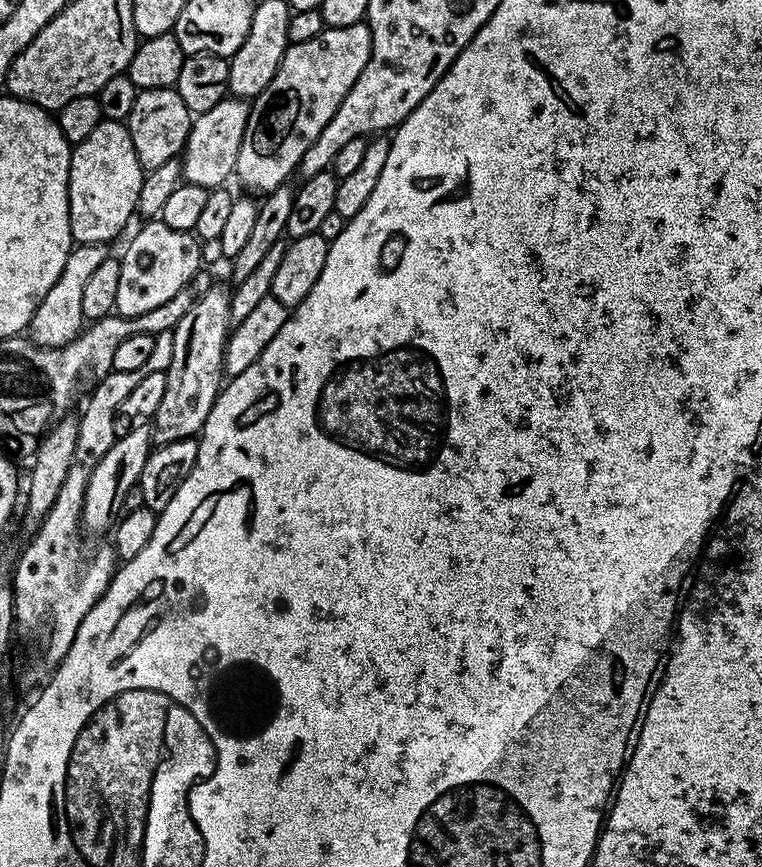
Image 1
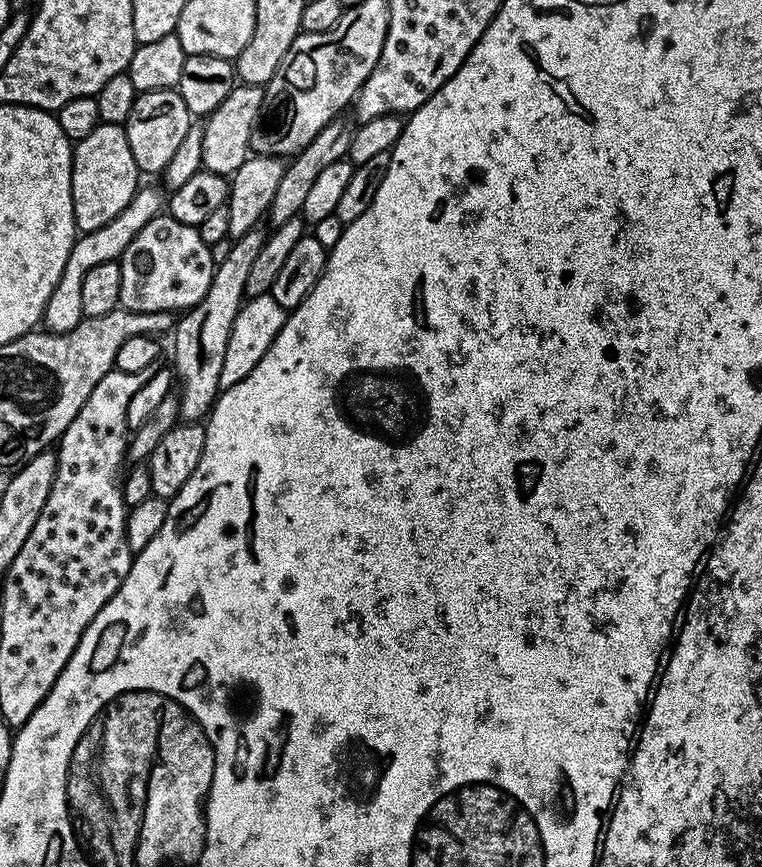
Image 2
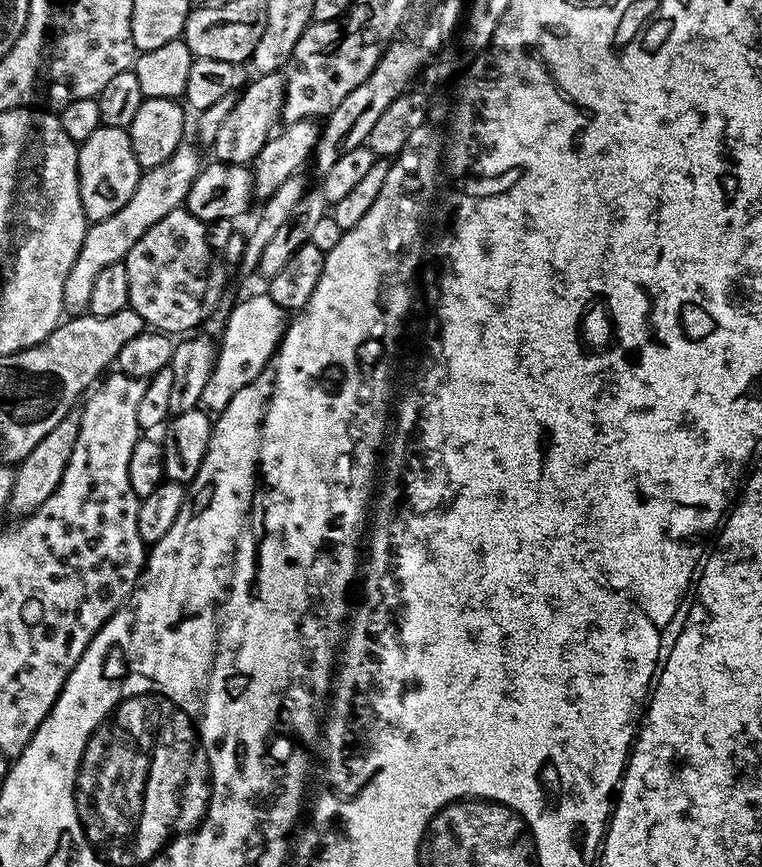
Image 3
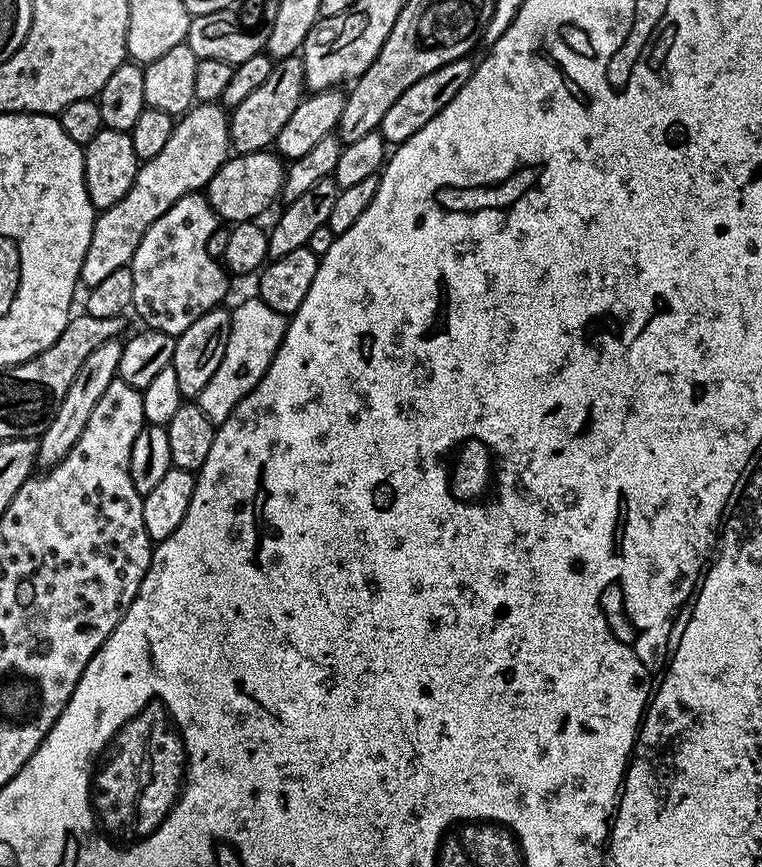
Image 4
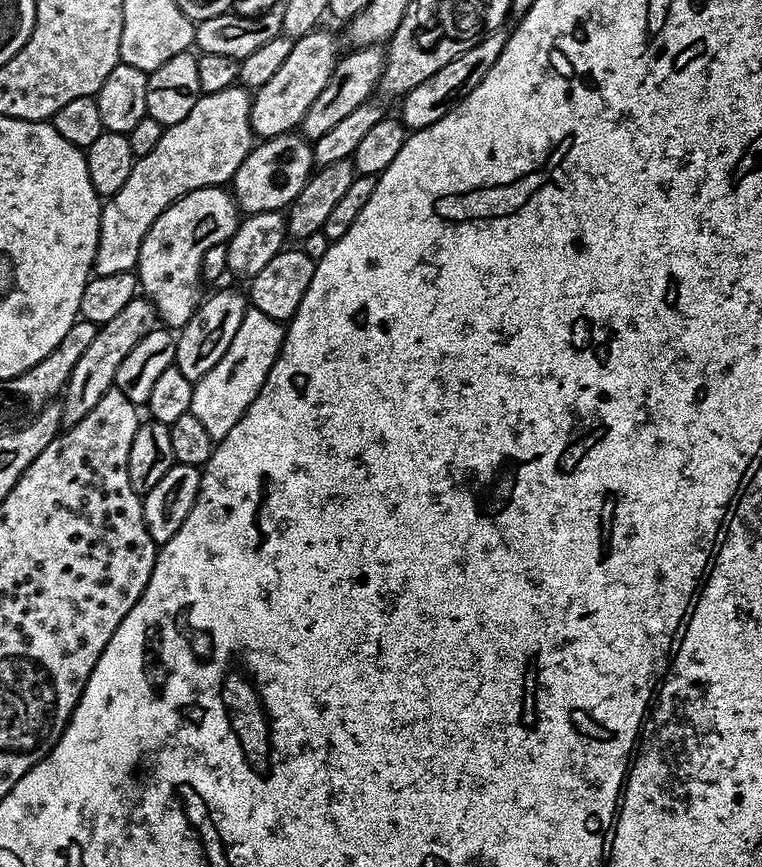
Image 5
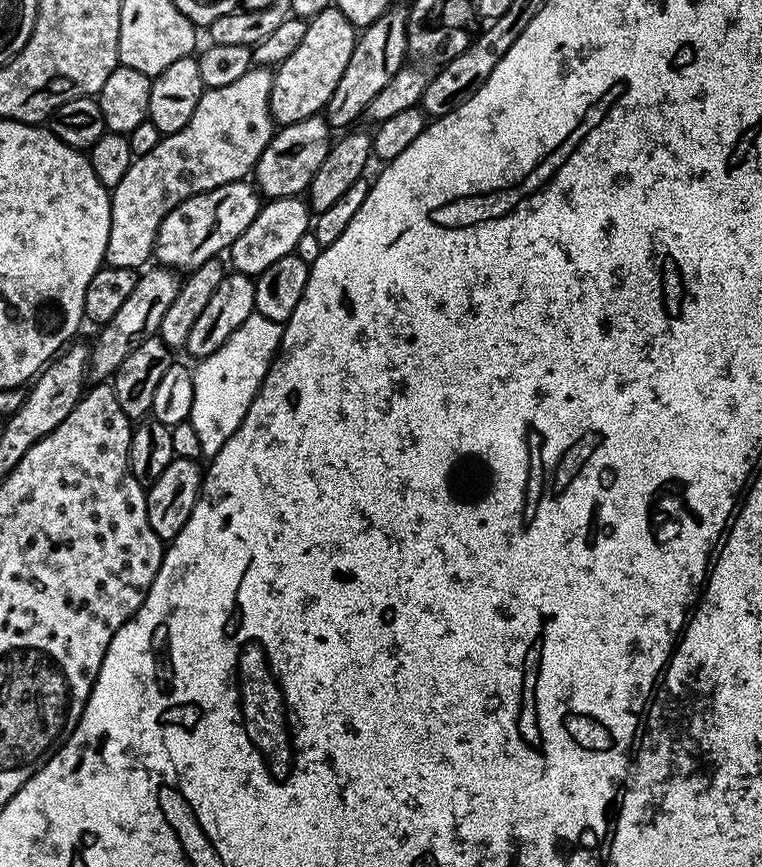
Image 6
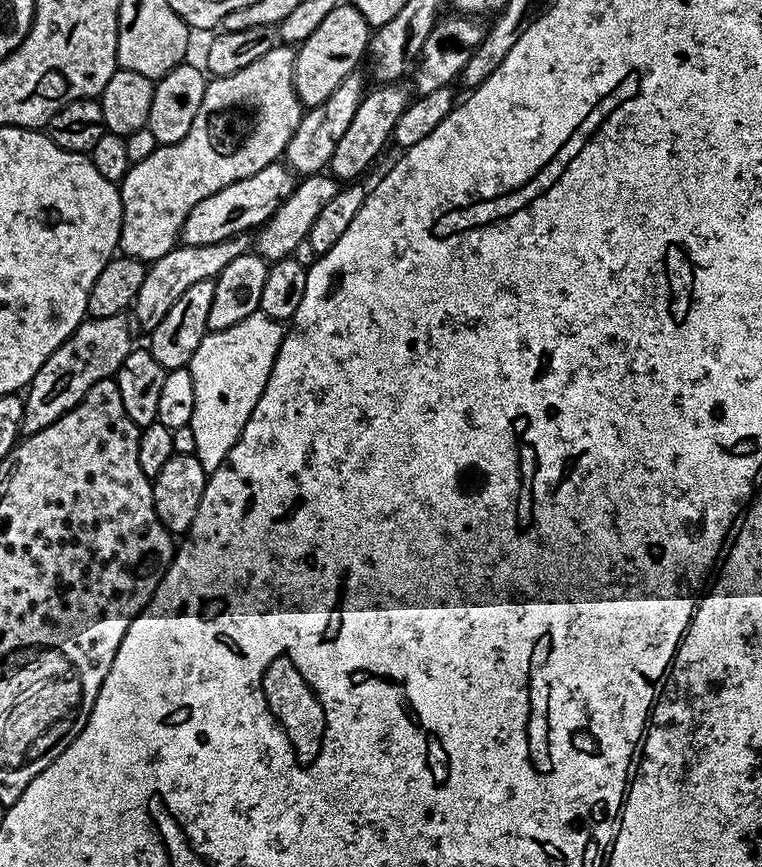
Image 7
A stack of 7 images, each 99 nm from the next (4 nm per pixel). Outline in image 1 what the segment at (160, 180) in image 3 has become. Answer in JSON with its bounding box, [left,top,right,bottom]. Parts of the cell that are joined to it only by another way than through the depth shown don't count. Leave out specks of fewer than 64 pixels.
[26,244,109,348]

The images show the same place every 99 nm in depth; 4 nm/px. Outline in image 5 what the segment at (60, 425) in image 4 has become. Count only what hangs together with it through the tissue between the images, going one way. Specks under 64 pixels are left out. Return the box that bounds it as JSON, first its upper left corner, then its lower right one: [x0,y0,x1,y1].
[59,298,158,428]

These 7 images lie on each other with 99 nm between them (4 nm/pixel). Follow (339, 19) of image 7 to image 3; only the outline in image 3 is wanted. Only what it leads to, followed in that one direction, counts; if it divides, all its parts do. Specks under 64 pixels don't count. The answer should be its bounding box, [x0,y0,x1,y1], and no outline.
[211,72,284,165]

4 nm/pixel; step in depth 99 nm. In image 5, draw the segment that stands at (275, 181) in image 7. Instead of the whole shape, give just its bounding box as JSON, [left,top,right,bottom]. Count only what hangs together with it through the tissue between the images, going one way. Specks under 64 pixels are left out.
[135,186,238,329]

